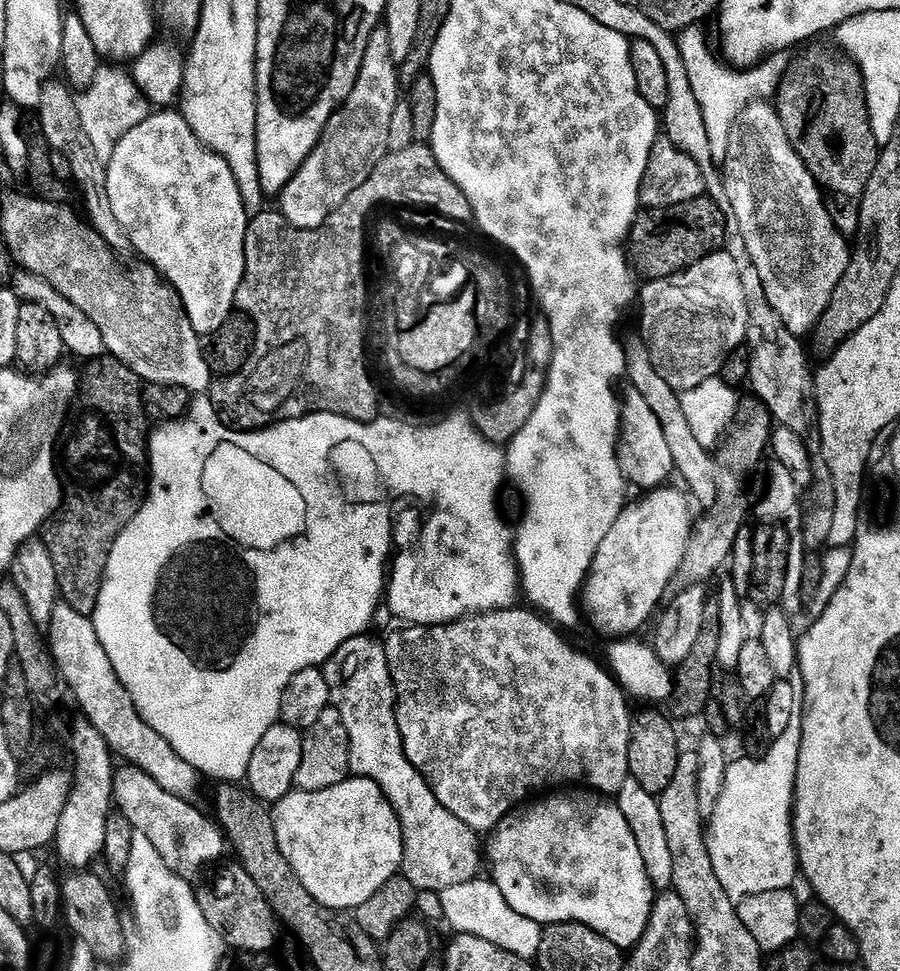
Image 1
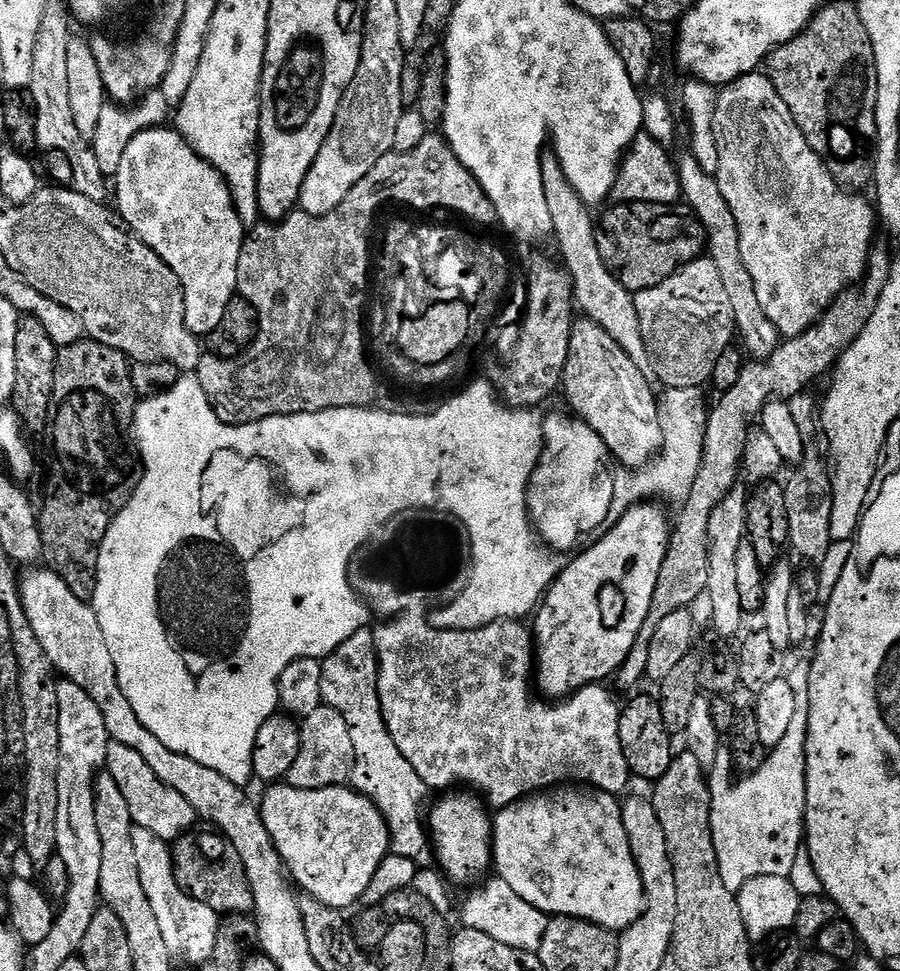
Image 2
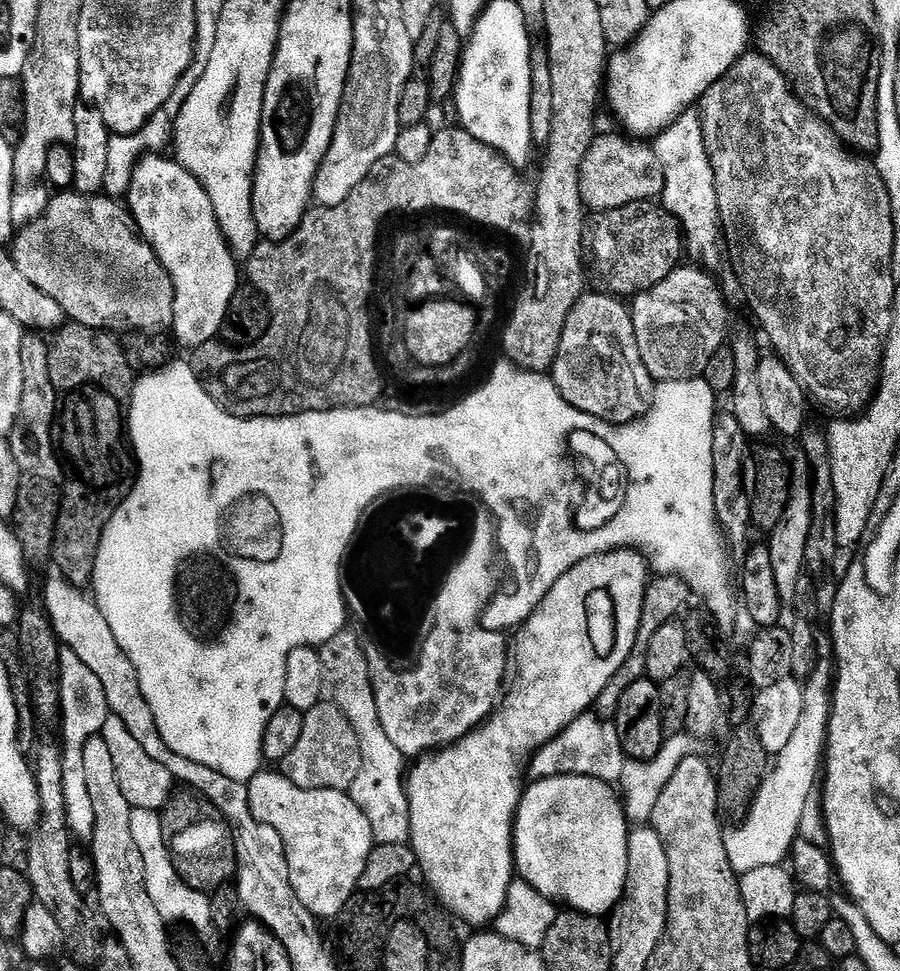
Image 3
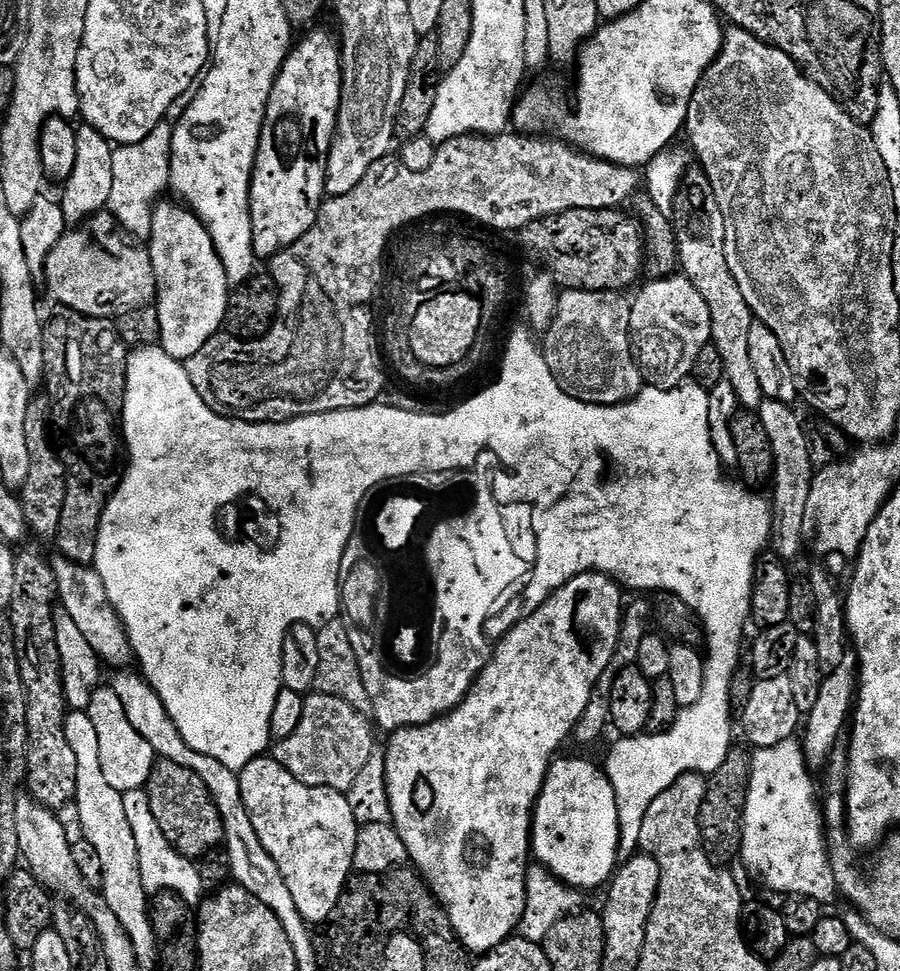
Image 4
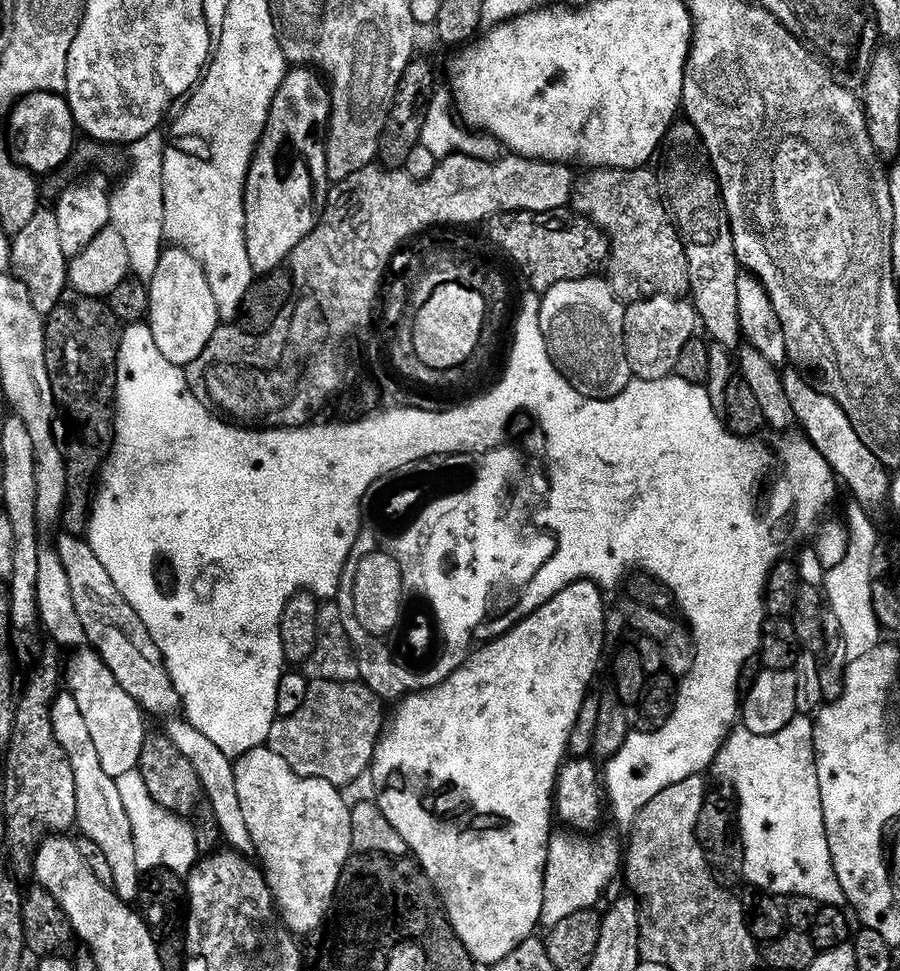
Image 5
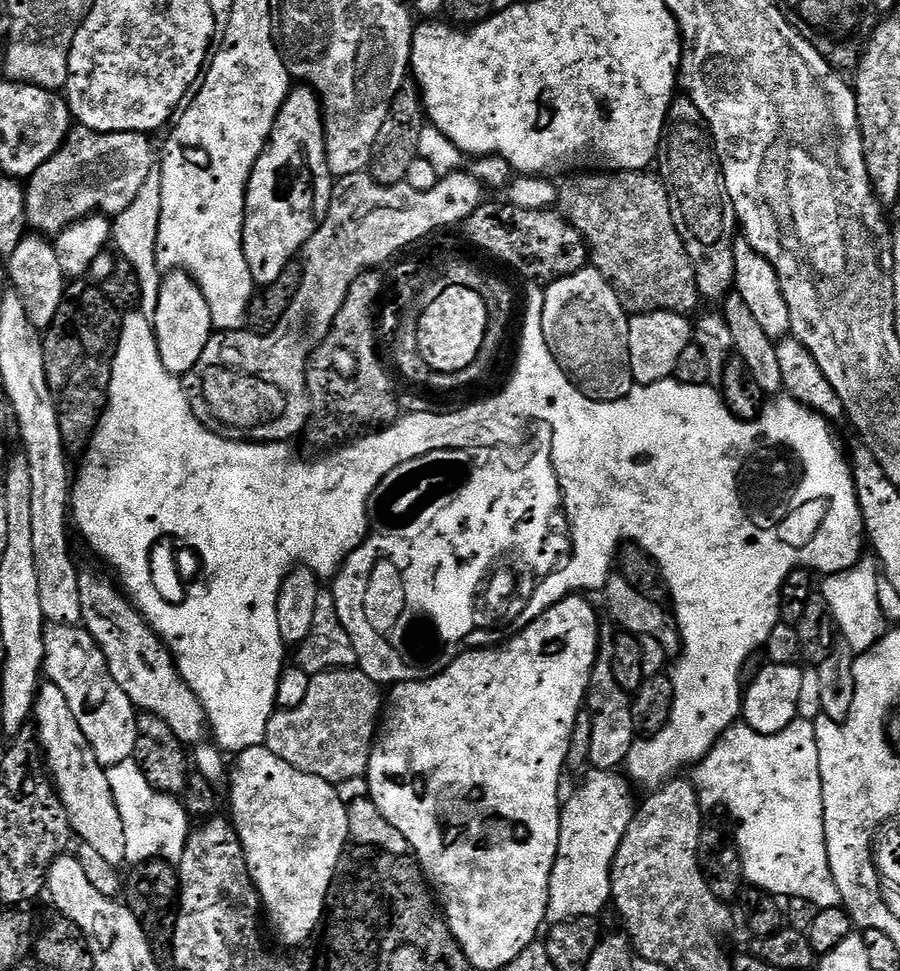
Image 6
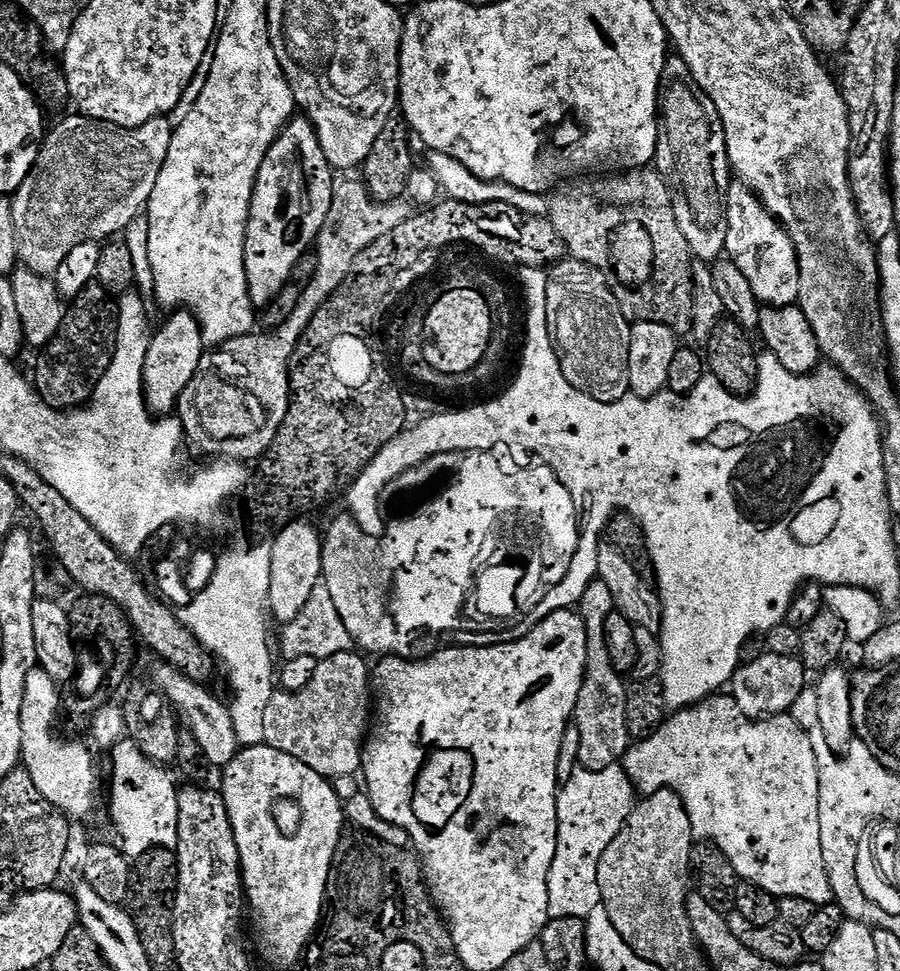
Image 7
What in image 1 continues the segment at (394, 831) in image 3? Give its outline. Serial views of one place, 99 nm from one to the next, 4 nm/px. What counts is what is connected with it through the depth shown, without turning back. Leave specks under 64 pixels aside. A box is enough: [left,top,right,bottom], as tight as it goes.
[323,635,482,894]

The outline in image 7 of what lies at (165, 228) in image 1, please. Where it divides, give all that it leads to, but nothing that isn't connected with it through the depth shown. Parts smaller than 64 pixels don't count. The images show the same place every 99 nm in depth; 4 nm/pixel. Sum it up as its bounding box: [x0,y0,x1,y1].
[144,310,206,414]

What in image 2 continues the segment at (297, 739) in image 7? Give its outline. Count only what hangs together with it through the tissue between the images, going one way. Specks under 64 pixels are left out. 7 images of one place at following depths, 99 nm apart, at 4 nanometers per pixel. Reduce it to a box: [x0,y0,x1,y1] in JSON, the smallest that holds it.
[286,704,356,789]

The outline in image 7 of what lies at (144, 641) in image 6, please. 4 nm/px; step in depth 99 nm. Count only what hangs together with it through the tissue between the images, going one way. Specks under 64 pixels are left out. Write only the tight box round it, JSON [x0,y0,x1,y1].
[150,660,240,768]

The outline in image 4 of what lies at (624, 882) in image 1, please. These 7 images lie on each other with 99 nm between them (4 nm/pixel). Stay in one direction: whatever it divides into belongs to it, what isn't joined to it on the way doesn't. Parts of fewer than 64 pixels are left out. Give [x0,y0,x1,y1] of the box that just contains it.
[532,756,620,890]

